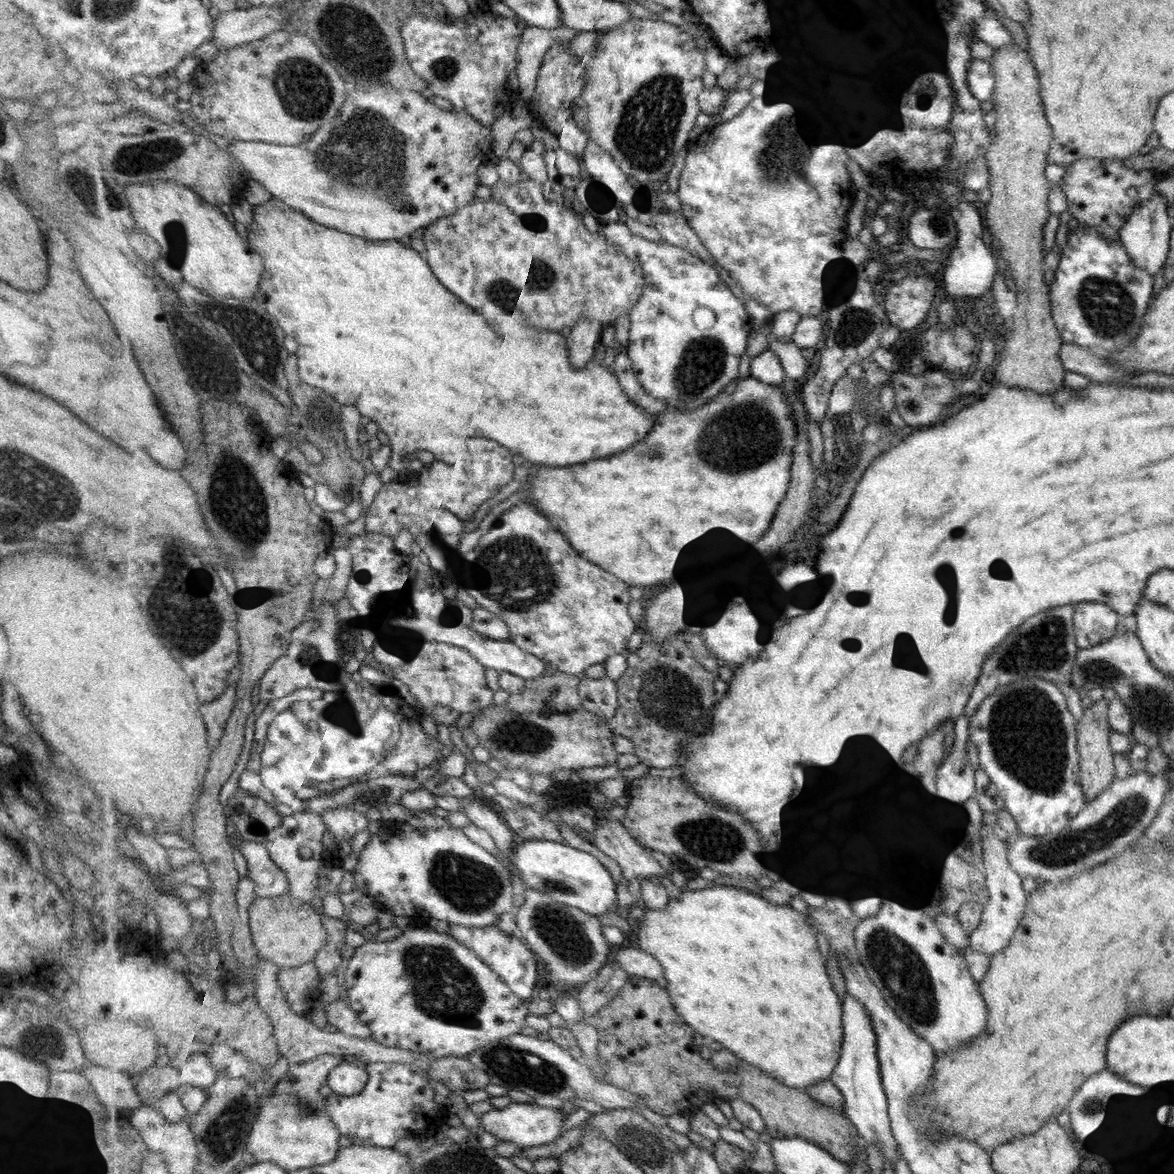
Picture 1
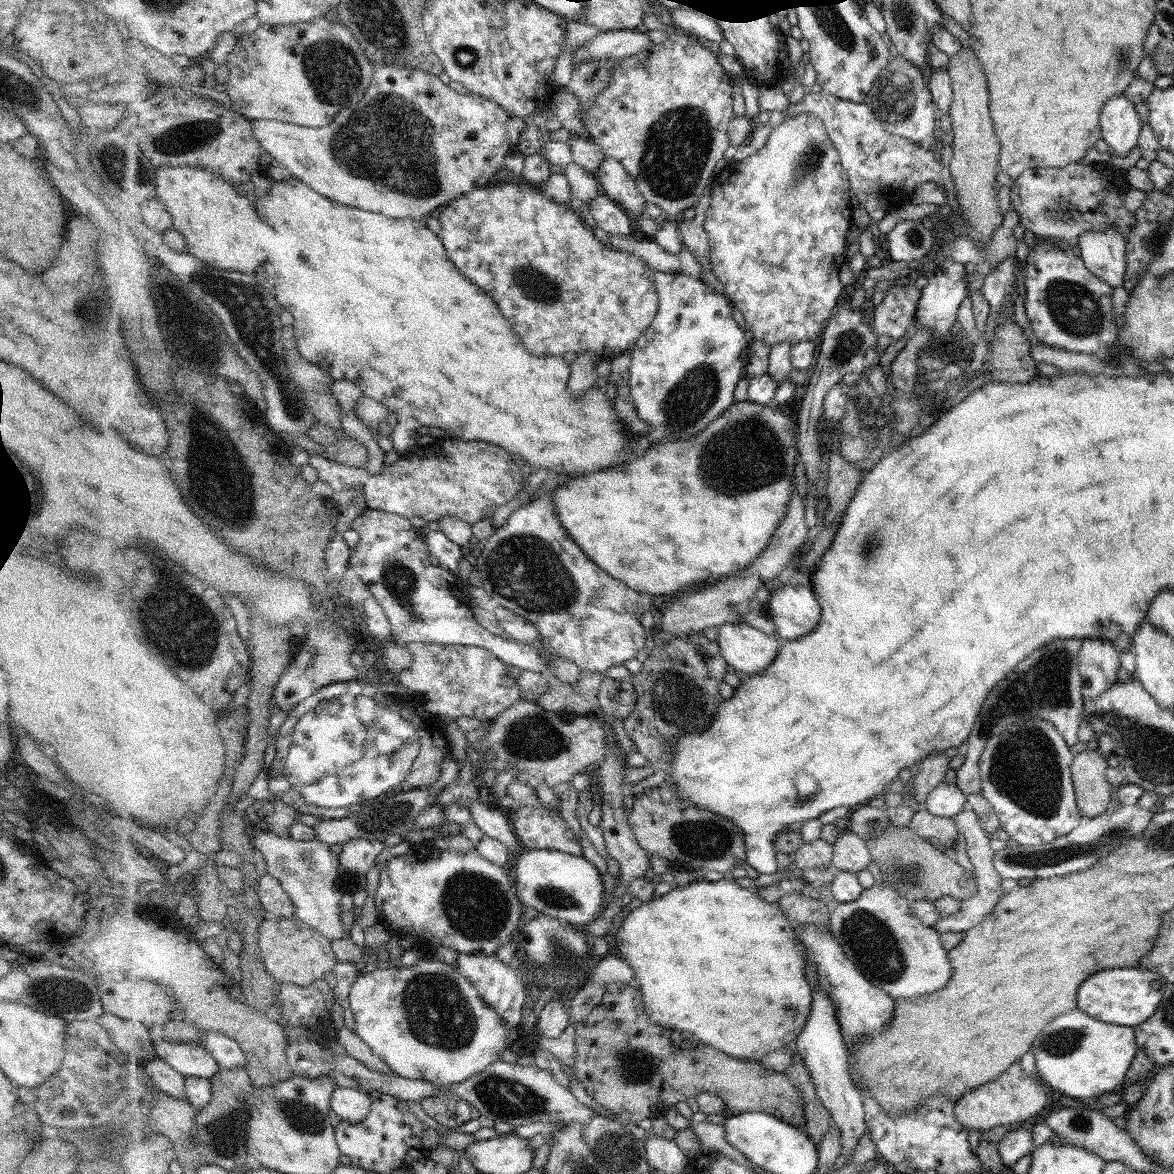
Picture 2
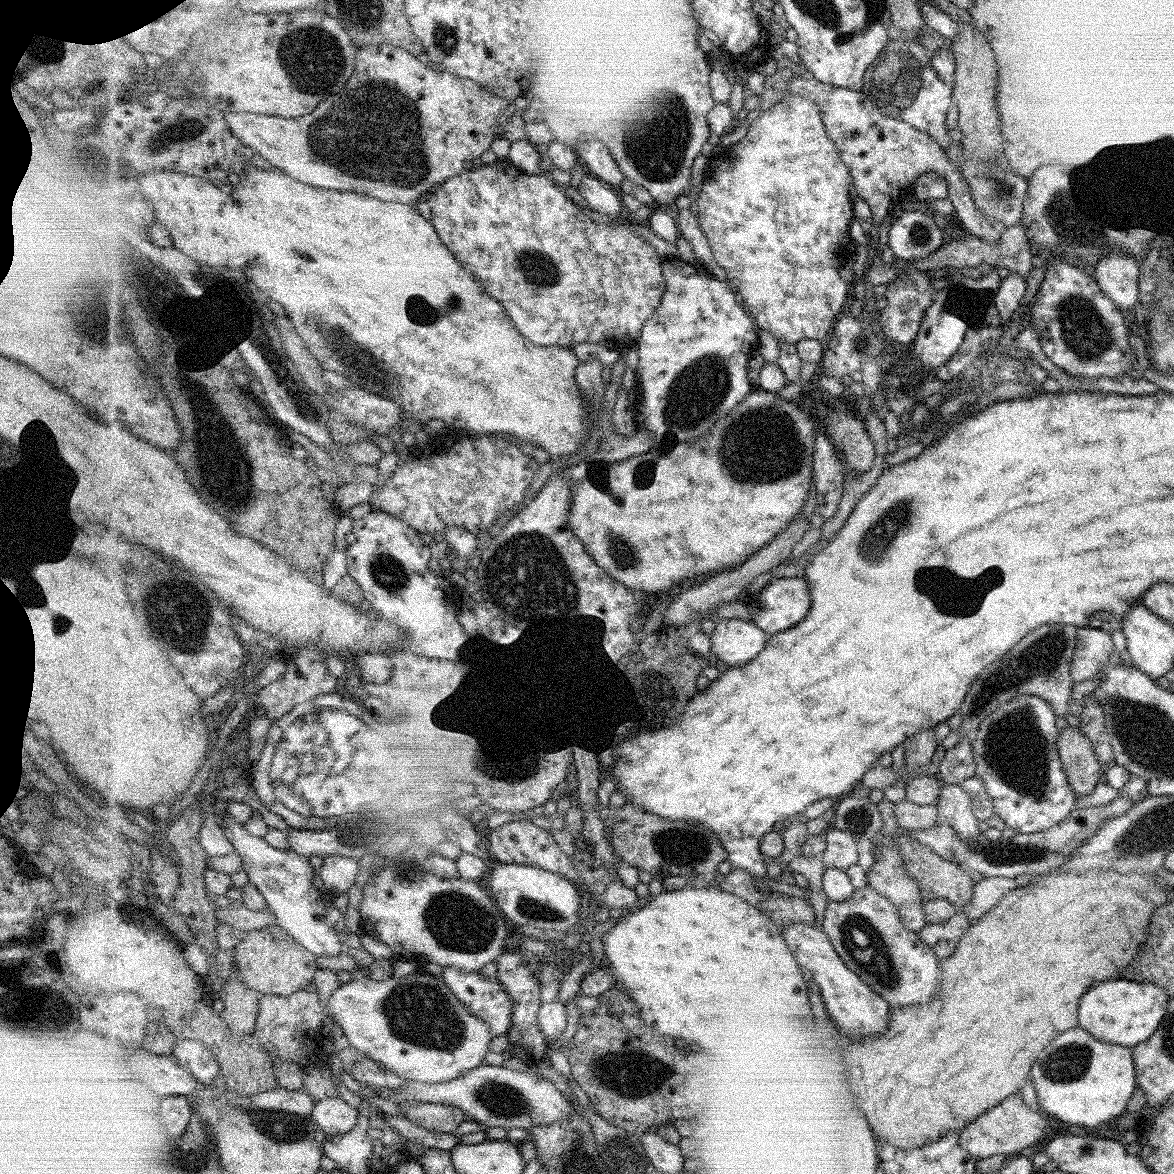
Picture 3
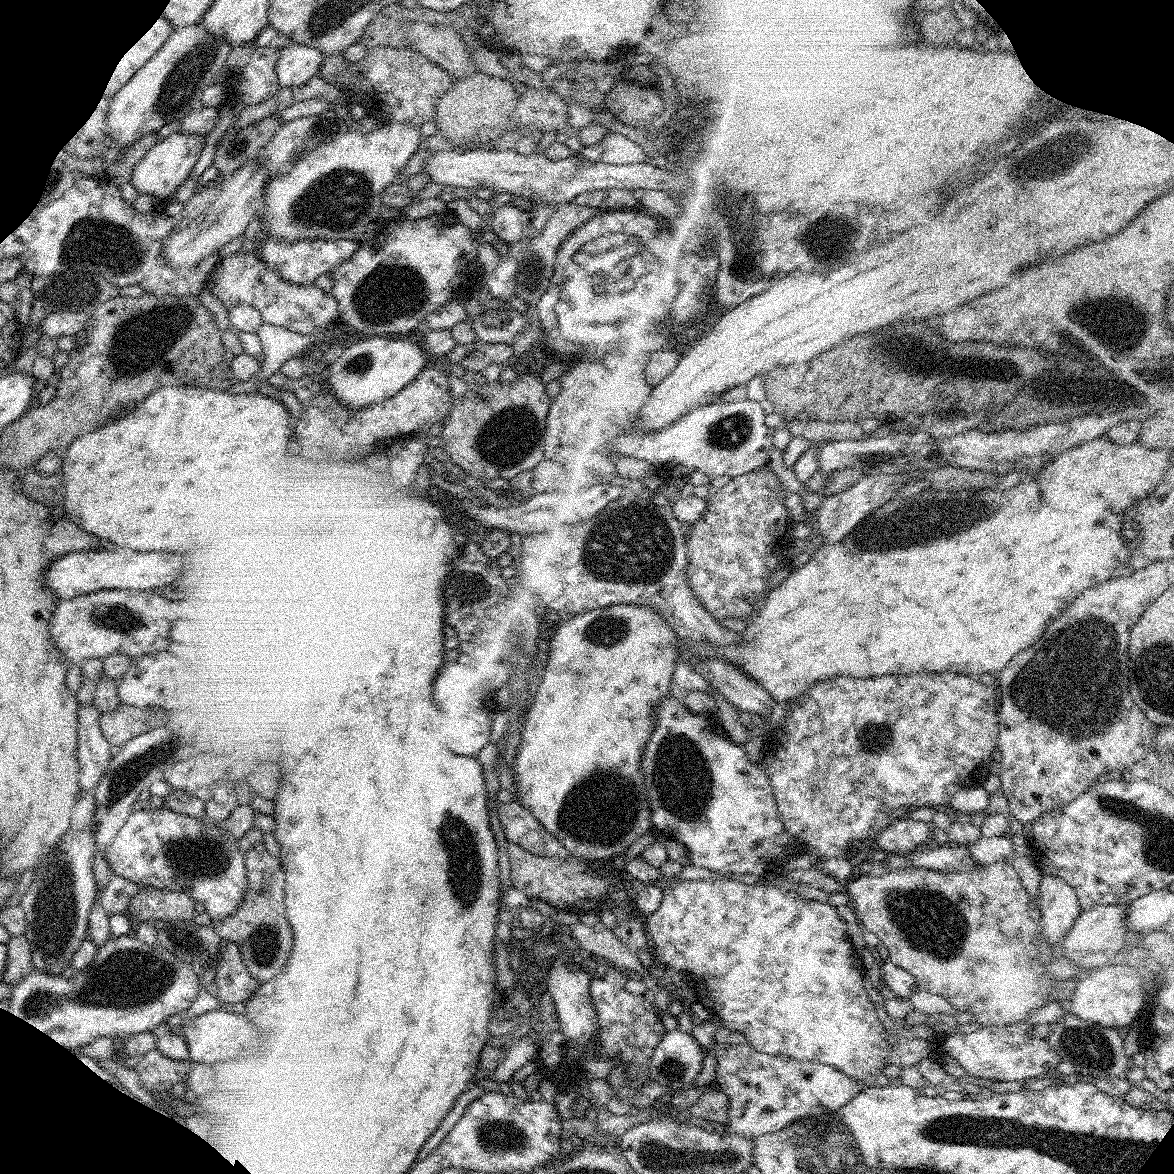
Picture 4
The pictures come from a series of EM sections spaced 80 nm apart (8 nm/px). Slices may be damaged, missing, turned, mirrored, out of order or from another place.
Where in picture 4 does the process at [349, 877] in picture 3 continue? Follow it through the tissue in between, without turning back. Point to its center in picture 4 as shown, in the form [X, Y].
[510, 225]

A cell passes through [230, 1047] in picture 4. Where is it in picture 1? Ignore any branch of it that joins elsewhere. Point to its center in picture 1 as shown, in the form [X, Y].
[1166, 639]

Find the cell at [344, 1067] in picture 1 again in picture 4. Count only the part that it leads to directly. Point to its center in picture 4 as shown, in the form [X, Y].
[296, 64]

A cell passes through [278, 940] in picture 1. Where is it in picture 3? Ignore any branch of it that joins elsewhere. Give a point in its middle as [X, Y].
[270, 961]

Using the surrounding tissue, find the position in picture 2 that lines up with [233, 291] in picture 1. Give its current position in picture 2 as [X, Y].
[240, 267]

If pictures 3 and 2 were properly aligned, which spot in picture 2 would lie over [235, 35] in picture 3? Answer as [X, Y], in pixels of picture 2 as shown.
[254, 39]

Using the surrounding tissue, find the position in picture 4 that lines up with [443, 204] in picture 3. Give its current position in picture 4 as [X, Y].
[979, 699]

